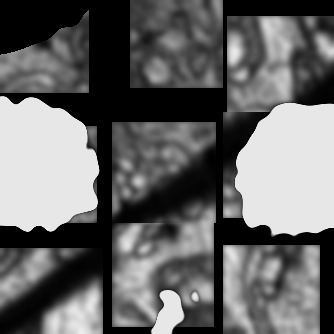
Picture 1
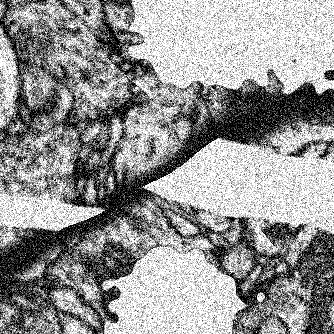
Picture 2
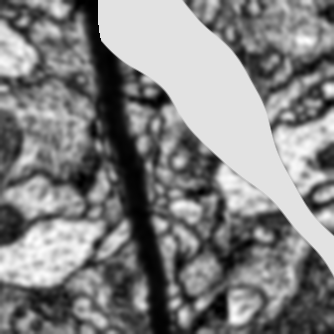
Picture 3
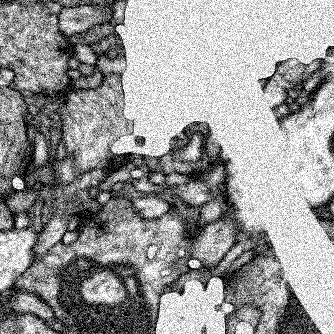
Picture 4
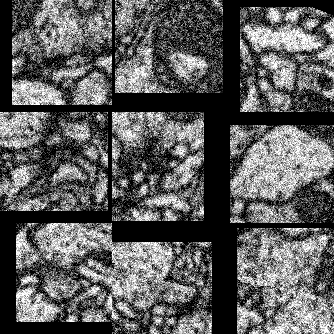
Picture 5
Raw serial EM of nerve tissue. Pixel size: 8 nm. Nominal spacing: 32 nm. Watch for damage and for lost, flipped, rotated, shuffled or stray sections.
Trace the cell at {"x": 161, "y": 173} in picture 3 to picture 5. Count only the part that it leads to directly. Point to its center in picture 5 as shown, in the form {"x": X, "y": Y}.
{"x": 64, "y": 240}

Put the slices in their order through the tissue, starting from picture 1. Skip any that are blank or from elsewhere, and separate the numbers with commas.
1, 5, 4, 2, 3

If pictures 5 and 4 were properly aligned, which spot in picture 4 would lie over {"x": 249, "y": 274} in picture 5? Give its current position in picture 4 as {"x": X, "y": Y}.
{"x": 4, "y": 121}

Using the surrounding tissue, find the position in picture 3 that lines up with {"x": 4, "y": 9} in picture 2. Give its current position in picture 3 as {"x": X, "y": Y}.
{"x": 26, "y": 22}

